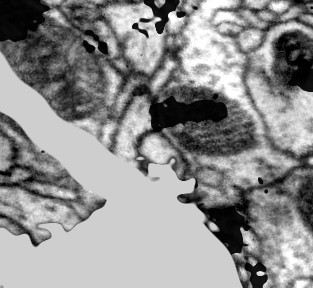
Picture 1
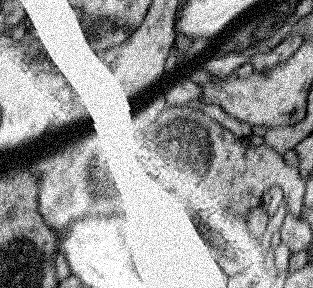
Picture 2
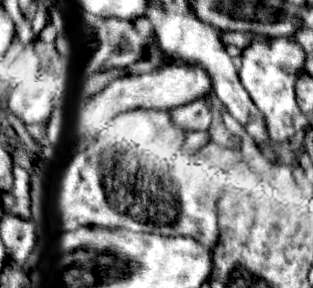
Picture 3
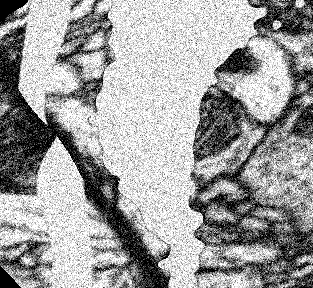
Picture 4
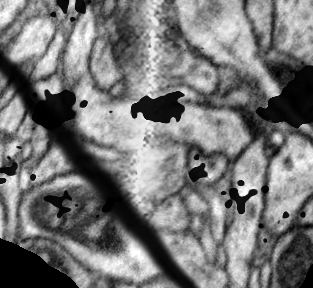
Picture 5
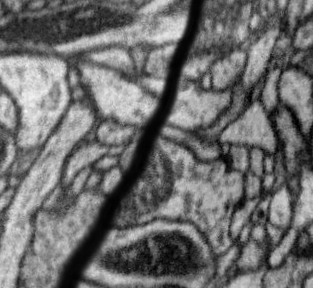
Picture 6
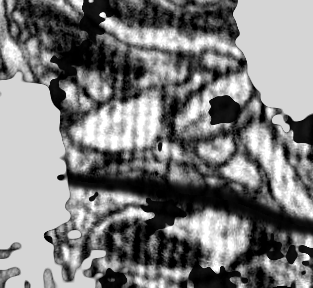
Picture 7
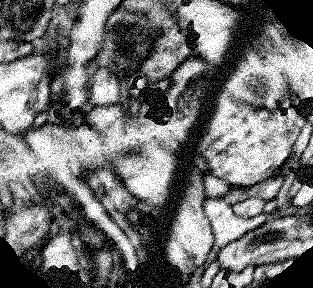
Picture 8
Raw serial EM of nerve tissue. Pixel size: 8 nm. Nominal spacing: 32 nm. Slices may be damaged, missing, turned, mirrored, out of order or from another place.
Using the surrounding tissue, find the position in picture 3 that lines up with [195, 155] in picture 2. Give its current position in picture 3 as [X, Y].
[112, 173]

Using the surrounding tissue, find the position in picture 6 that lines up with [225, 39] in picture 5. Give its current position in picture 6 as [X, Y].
[164, 18]

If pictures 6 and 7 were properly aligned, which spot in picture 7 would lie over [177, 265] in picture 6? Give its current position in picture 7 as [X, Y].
[117, 252]

